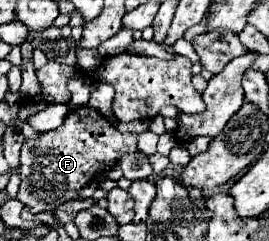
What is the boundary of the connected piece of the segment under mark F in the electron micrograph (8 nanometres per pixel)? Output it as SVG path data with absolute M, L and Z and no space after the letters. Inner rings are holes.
M91 107L73 109L55 131L37 133L35 139L27 139L21 147L19 177L21 189L17 199L33 213L53 211L57 205L79 199L81 189L117 165L117 161L137 151L137 139L133 133L117 131L99 111Z

